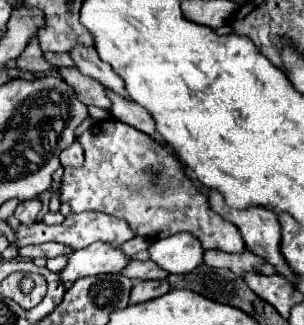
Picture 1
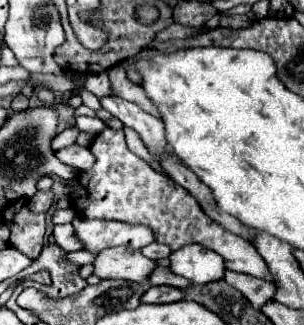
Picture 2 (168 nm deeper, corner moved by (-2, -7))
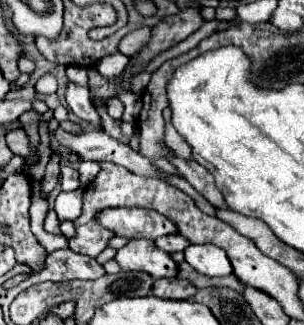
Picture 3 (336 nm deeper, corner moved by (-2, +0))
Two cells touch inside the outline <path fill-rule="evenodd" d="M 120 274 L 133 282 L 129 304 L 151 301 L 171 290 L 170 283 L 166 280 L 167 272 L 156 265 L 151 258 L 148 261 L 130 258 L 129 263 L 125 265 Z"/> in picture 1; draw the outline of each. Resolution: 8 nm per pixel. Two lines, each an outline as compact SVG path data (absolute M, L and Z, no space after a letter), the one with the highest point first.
M130 258L130 261L121 270L120 274L131 279L133 284L145 280L166 280L167 272L156 265L150 258L148 261L139 261L135 258Z
M145 280L133 284L130 292L129 304L143 303L151 301L157 297L162 297L171 290L170 283L167 280Z

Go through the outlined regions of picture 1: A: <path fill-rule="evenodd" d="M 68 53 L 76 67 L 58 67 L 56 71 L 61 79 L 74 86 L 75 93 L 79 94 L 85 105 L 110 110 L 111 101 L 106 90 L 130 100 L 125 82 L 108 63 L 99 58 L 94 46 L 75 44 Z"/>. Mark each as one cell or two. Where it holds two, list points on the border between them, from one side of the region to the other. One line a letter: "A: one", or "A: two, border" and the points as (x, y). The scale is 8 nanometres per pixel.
A: two, border (76, 68), (95, 78), (106, 89)

